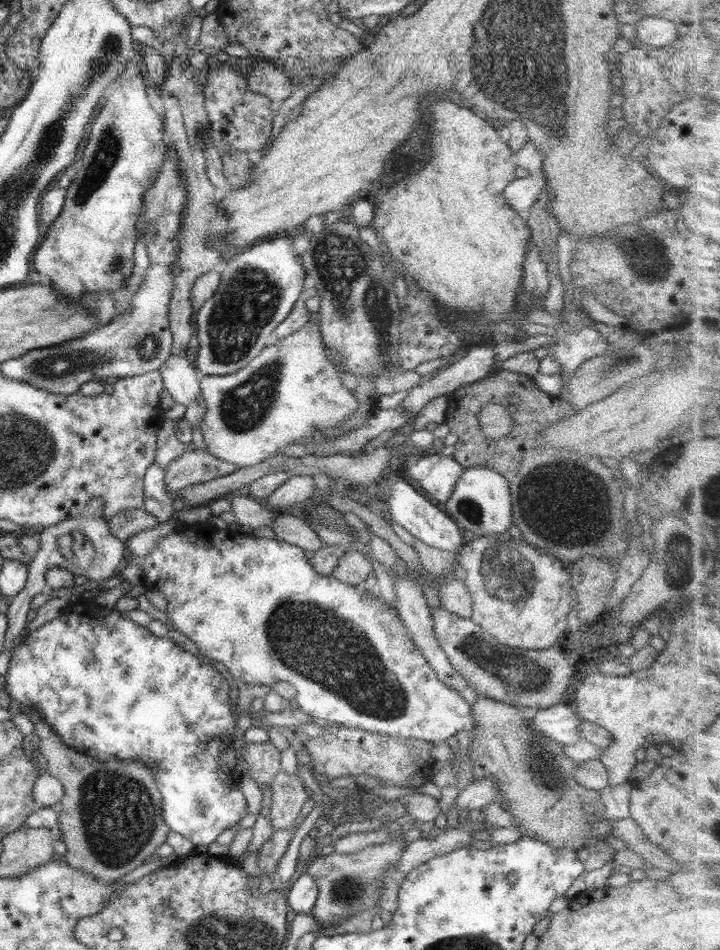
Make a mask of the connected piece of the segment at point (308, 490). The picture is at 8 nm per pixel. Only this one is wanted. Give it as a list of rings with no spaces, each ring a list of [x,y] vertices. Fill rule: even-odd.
[[[291,476],[274,490],[268,500],[273,509],[283,511],[285,506],[304,502],[316,492],[316,483],[311,476]]]

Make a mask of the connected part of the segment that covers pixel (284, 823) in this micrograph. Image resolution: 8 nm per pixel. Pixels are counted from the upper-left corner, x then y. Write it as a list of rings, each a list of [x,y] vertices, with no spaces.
[[[282,770],[272,780],[272,792],[270,820],[273,830],[289,829],[308,800],[305,786],[296,774],[287,774]]]

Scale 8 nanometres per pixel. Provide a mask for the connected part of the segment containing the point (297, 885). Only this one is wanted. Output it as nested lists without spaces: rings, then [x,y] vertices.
[[[307,872],[298,873],[286,888],[287,904],[298,914],[310,914],[319,893],[316,881]]]

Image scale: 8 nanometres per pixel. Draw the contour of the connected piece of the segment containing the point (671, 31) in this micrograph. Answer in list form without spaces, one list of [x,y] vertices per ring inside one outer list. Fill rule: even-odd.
[[[647,16],[636,24],[636,36],[646,46],[665,47],[677,39],[677,28],[674,21],[667,18]]]

